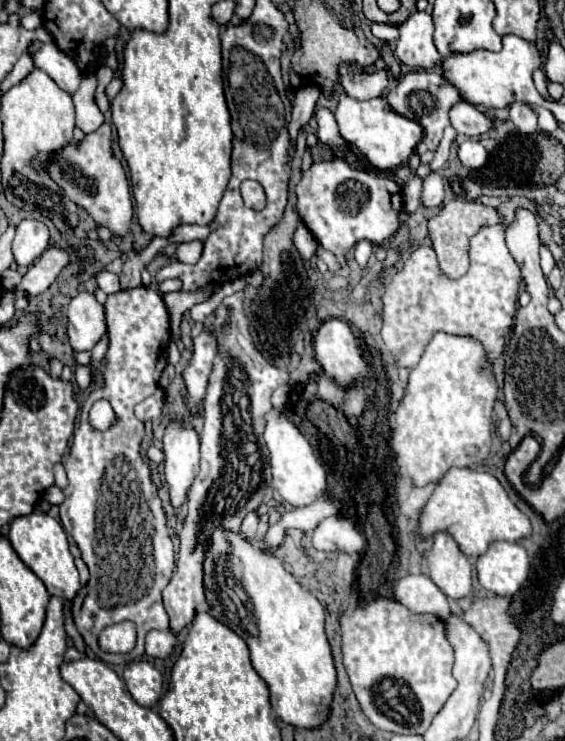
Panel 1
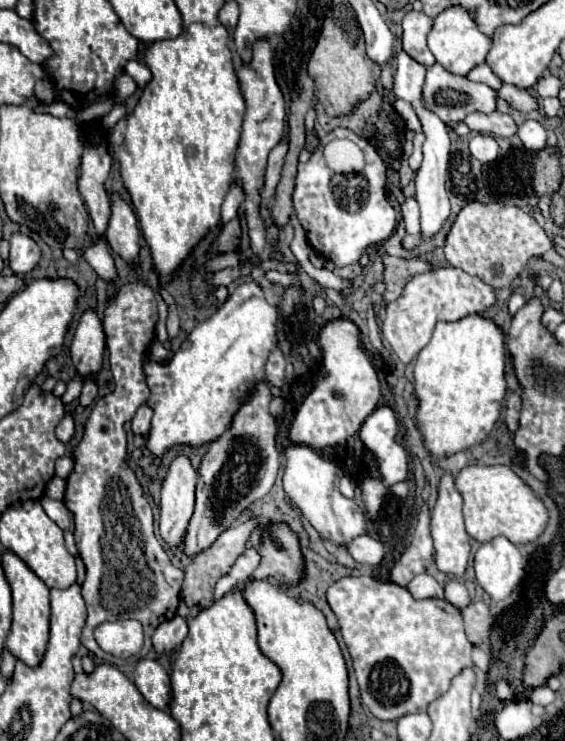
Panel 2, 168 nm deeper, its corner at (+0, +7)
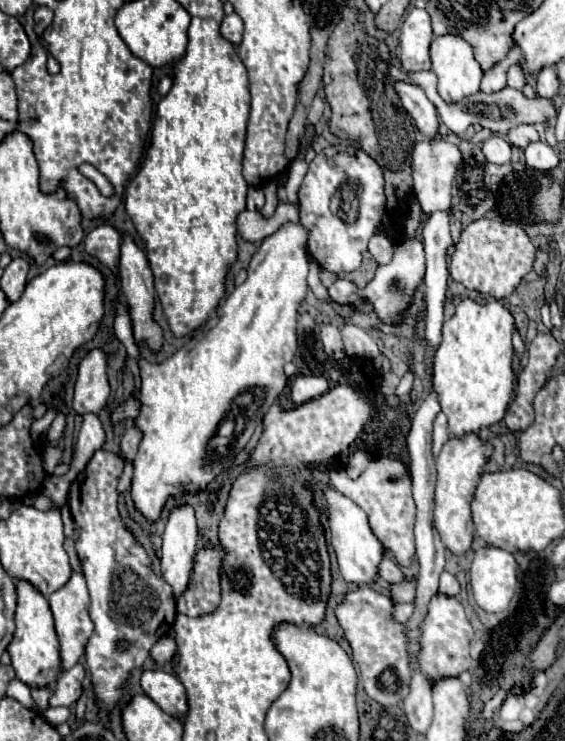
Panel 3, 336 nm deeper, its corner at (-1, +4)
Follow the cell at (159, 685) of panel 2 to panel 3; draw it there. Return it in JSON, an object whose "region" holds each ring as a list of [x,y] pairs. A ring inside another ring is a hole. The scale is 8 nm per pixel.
{"region":[[[154,669],[154,671],[144,671],[140,685],[144,689],[144,693],[168,715],[184,719],[186,711],[188,711],[188,699],[186,699],[186,689],[184,685],[178,681],[178,677],[162,671],[162,669]]]}

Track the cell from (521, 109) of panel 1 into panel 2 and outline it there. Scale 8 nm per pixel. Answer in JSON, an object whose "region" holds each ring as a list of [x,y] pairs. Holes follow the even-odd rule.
{"region":[[[525,120],[523,124],[519,124],[517,134],[527,150],[541,150],[547,146],[547,134],[537,120]]]}

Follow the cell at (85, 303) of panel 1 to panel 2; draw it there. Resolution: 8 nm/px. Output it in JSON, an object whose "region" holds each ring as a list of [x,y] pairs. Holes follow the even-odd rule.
{"region":[[[89,308],[81,314],[69,350],[75,368],[83,374],[83,378],[91,372],[97,374],[101,370],[105,352],[105,334],[95,310]]]}

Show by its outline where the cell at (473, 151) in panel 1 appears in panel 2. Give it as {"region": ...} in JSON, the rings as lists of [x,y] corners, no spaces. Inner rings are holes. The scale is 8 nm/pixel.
{"region":[[[475,134],[475,136],[471,136],[469,150],[471,150],[471,156],[477,158],[479,162],[483,162],[483,164],[493,162],[499,156],[499,146],[497,146],[495,138],[489,136],[489,134]]]}

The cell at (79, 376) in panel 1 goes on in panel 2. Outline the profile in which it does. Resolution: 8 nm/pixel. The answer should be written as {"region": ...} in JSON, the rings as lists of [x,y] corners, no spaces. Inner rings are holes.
{"region":[[[67,413],[60,424],[56,427],[55,434],[57,439],[63,443],[68,443],[75,433],[76,421],[74,417]]]}

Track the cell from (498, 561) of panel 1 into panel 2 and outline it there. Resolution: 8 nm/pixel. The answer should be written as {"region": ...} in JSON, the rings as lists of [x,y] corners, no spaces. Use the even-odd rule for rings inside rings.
{"region":[[[503,536],[481,544],[473,564],[477,582],[493,600],[507,598],[525,574],[521,552]]]}

